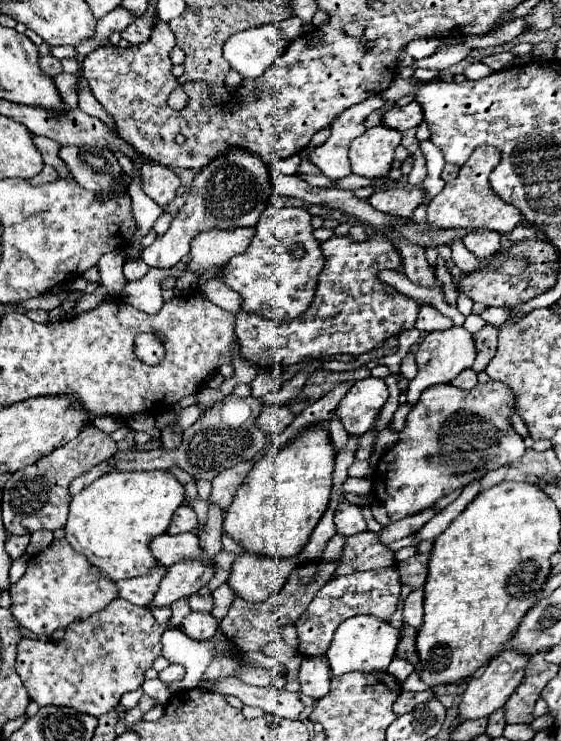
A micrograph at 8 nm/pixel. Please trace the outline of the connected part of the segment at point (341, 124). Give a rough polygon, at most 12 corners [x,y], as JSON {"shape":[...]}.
{"shape":[[381,95],[351,105],[331,123],[331,137],[309,161],[331,179],[351,175],[349,145],[365,131]]}

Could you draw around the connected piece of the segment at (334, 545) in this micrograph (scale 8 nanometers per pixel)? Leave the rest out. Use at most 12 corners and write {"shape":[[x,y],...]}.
{"shape":[[335,535],[323,553],[323,561],[339,561],[345,545],[343,535]]}

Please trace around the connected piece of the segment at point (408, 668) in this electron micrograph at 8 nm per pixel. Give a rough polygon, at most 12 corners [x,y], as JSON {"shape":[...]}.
{"shape":[[395,657],[387,669],[397,681],[405,681],[415,667]]}

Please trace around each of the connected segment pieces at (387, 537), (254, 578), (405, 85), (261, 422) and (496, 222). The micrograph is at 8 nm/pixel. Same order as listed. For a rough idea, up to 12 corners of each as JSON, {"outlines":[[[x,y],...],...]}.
{"outlines":[[[437,509],[383,527],[379,541],[389,545],[417,533]],[[243,553],[227,585],[261,603],[283,589],[297,559]],[[395,79],[383,93],[387,101],[399,101],[409,93],[409,79]],[[265,407],[257,427],[273,437],[293,419],[289,407]],[[477,147],[427,205],[437,229],[511,233],[521,213],[491,191],[501,153]]]}

